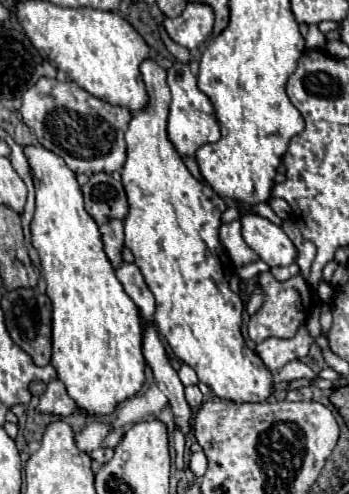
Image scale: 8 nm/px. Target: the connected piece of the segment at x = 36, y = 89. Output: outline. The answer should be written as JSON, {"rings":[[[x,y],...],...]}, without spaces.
{"rings":[[[41,78],[31,90],[23,94],[21,118],[29,130],[37,136],[45,150],[61,156],[69,170],[75,174],[93,176],[97,172],[111,174],[123,168],[125,162],[125,130],[131,120],[131,112],[121,106],[111,106],[75,82],[59,82],[57,78]]]}

